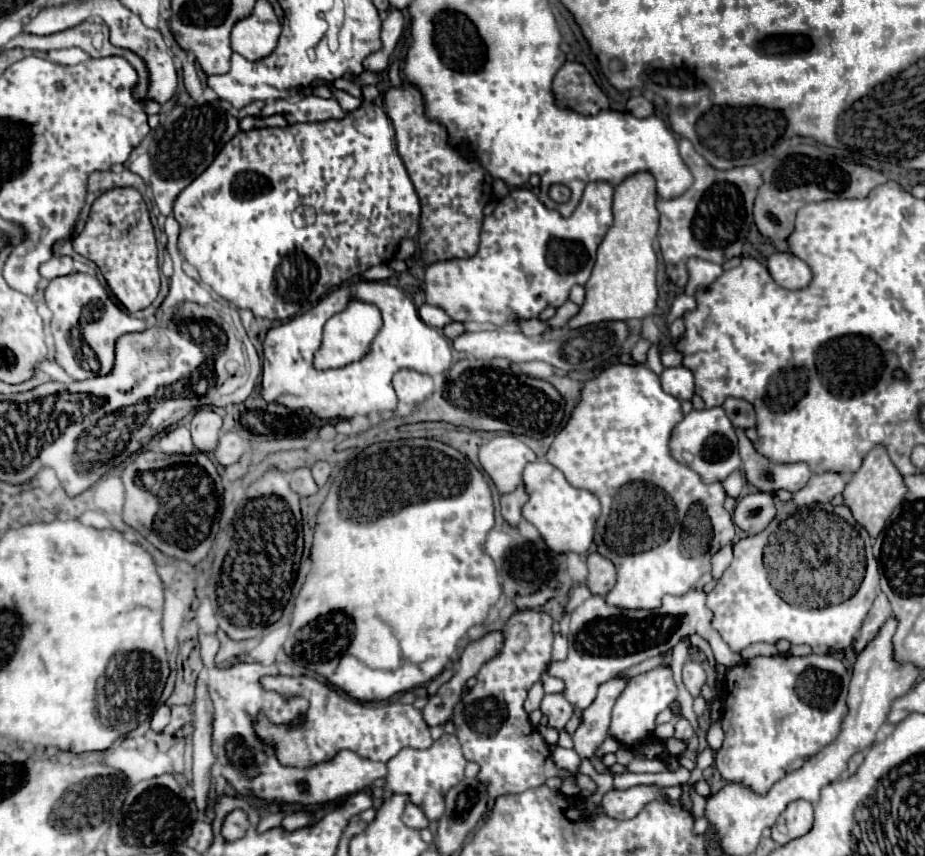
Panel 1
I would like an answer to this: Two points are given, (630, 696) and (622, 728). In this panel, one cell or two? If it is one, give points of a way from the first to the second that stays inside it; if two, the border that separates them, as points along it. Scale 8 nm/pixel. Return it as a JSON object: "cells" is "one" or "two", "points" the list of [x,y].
{"cells":"one","points":[[629,712]]}

